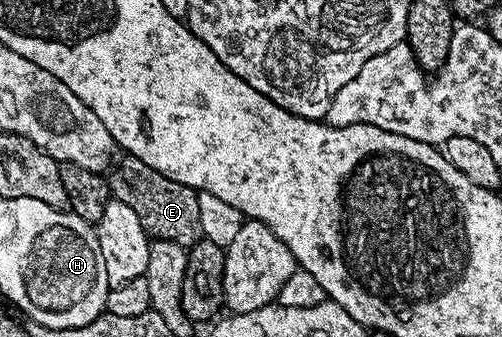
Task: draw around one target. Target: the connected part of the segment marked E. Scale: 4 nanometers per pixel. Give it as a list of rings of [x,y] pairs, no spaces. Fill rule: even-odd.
[[[124,154],[122,158],[109,171],[111,194],[114,198],[125,201],[125,205],[129,205],[133,213],[137,213],[148,236],[151,239],[177,241],[177,245],[188,249],[198,239],[202,239],[201,212],[197,206],[199,192],[189,185],[181,185],[181,181],[173,181],[157,173],[157,169],[149,169],[149,165],[145,165],[145,161],[137,157]]]

